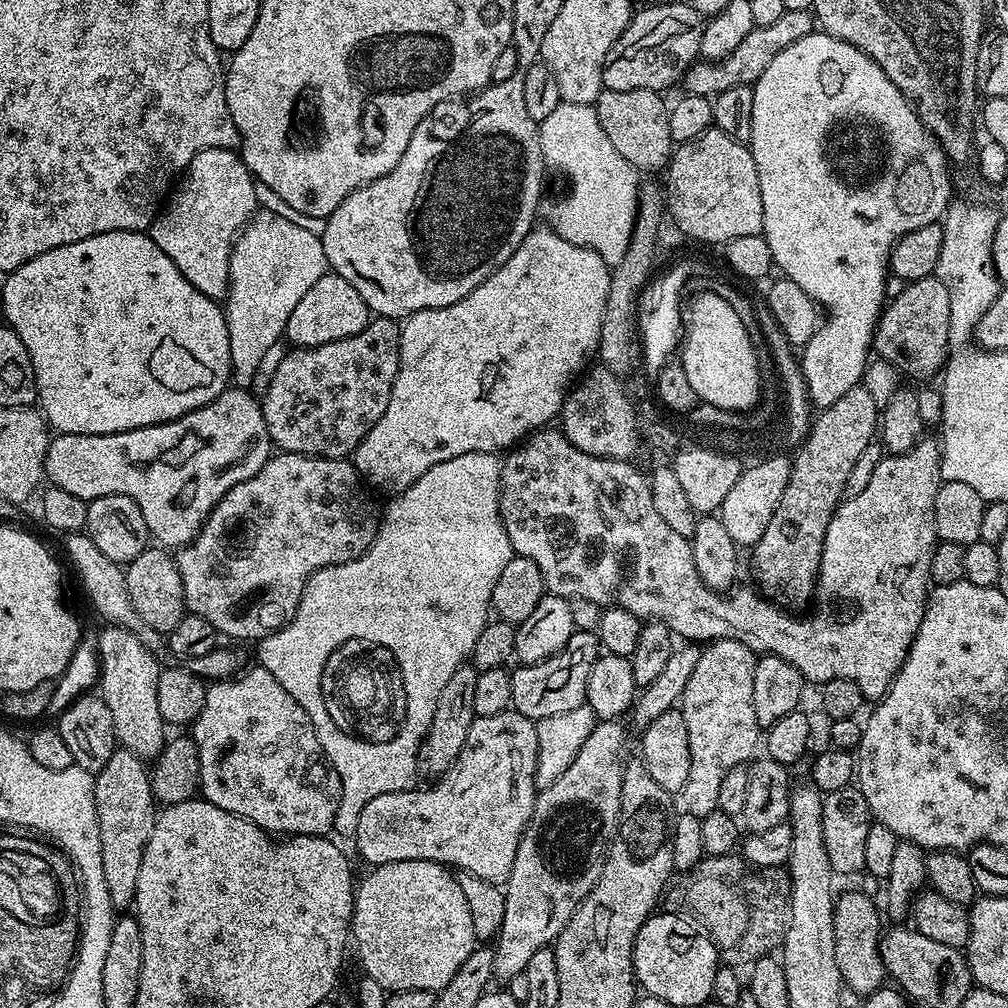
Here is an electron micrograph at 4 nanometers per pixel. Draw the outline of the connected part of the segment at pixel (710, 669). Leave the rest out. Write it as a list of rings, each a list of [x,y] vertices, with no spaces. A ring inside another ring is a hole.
[[[713,640],[701,651],[698,666],[686,682],[682,711],[690,734],[690,774],[682,793],[683,811],[705,816],[718,808],[718,790],[734,766],[757,755],[762,729],[754,718],[754,666],[758,659],[742,642]]]

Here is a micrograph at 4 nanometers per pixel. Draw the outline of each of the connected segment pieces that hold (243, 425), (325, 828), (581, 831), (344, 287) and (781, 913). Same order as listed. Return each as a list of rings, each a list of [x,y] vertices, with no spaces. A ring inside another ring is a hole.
[[[229,386],[224,389],[222,395],[214,398],[211,404],[207,404],[204,408],[199,408],[193,412],[187,412],[185,416],[180,416],[177,420],[168,420],[165,424],[155,424],[154,426],[146,426],[145,428],[135,428],[129,432],[115,432],[114,434],[102,434],[101,436],[87,436],[86,434],[56,434],[49,439],[48,453],[44,459],[44,475],[47,483],[54,488],[67,490],[70,494],[78,494],[78,498],[90,501],[99,496],[106,494],[122,494],[126,498],[130,498],[134,502],[138,502],[138,510],[142,510],[142,518],[146,518],[146,526],[150,533],[151,539],[157,545],[163,546],[168,550],[179,550],[185,544],[189,544],[193,538],[200,532],[201,526],[208,519],[210,513],[216,503],[224,497],[227,492],[234,486],[238,486],[238,482],[246,482],[246,478],[254,478],[254,474],[258,474],[258,470],[262,470],[262,466],[266,466],[269,456],[273,455],[274,445],[270,434],[266,430],[266,418],[264,417],[264,409],[261,401],[251,396],[252,392]]]
[[[259,666],[245,667],[231,680],[213,680],[206,687],[202,712],[190,725],[190,735],[200,753],[199,795],[218,810],[230,810],[269,834],[328,836],[334,829],[342,786],[340,775],[328,763],[310,714],[282,690],[278,678]]]
[[[601,720],[582,744],[582,750],[550,782],[550,786],[536,793],[534,810],[526,830],[520,835],[520,845],[514,854],[514,866],[504,893],[504,913],[502,926],[494,937],[492,975],[498,981],[507,982],[523,974],[526,962],[537,950],[549,947],[558,933],[570,922],[578,906],[590,894],[598,874],[608,857],[608,846],[612,843],[616,826],[620,823],[620,799],[622,798],[622,778],[624,777],[624,728],[620,720]]]
[[[325,274],[298,301],[294,314],[290,314],[289,321],[286,322],[283,339],[289,340],[292,343],[289,345],[296,348],[322,346],[358,334],[368,325],[369,319],[370,313],[366,302],[362,302],[362,294],[358,294],[358,290],[354,290],[346,278]]]
[[[738,854],[705,856],[690,871],[677,875],[669,883],[662,906],[675,916],[687,916],[696,920],[699,917],[699,923],[716,945],[719,959],[729,967],[742,968],[750,966],[760,957],[771,955],[781,947],[788,923],[790,896],[791,884],[784,868],[753,868]]]

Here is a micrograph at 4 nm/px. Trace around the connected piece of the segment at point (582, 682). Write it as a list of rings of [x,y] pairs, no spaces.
[[[575,631],[570,642],[558,654],[541,664],[525,664],[511,669],[510,694],[512,708],[531,720],[551,718],[553,714],[566,714],[566,710],[578,710],[586,704],[586,682],[590,682],[590,670],[602,654],[600,638],[593,632]]]

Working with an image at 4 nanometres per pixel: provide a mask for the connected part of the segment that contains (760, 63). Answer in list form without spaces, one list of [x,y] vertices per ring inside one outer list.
[[[784,10],[783,14],[770,26],[756,26],[746,34],[746,39],[737,48],[730,50],[724,60],[705,60],[692,65],[684,73],[682,88],[685,93],[693,96],[707,96],[709,98],[717,96],[722,90],[730,86],[755,85],[762,74],[766,74],[766,66],[786,50],[798,38],[806,38],[817,27],[818,21],[809,10]]]

